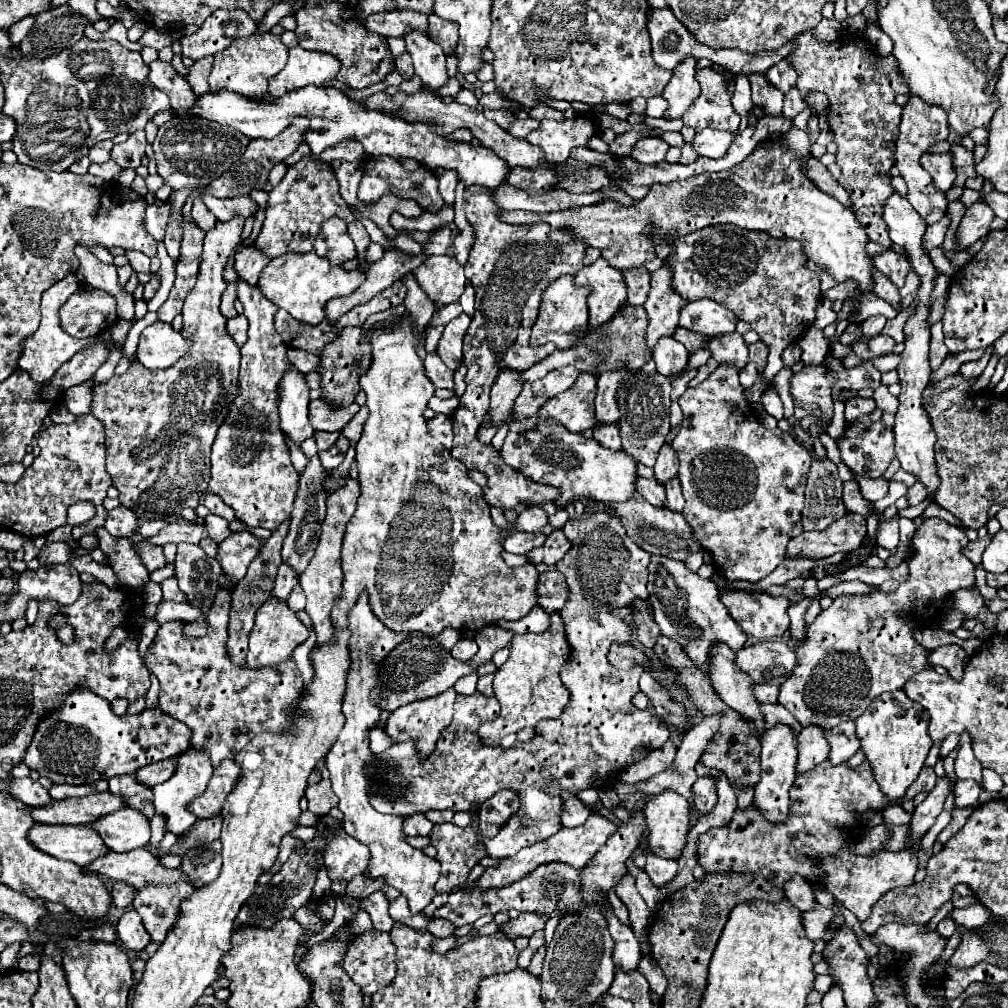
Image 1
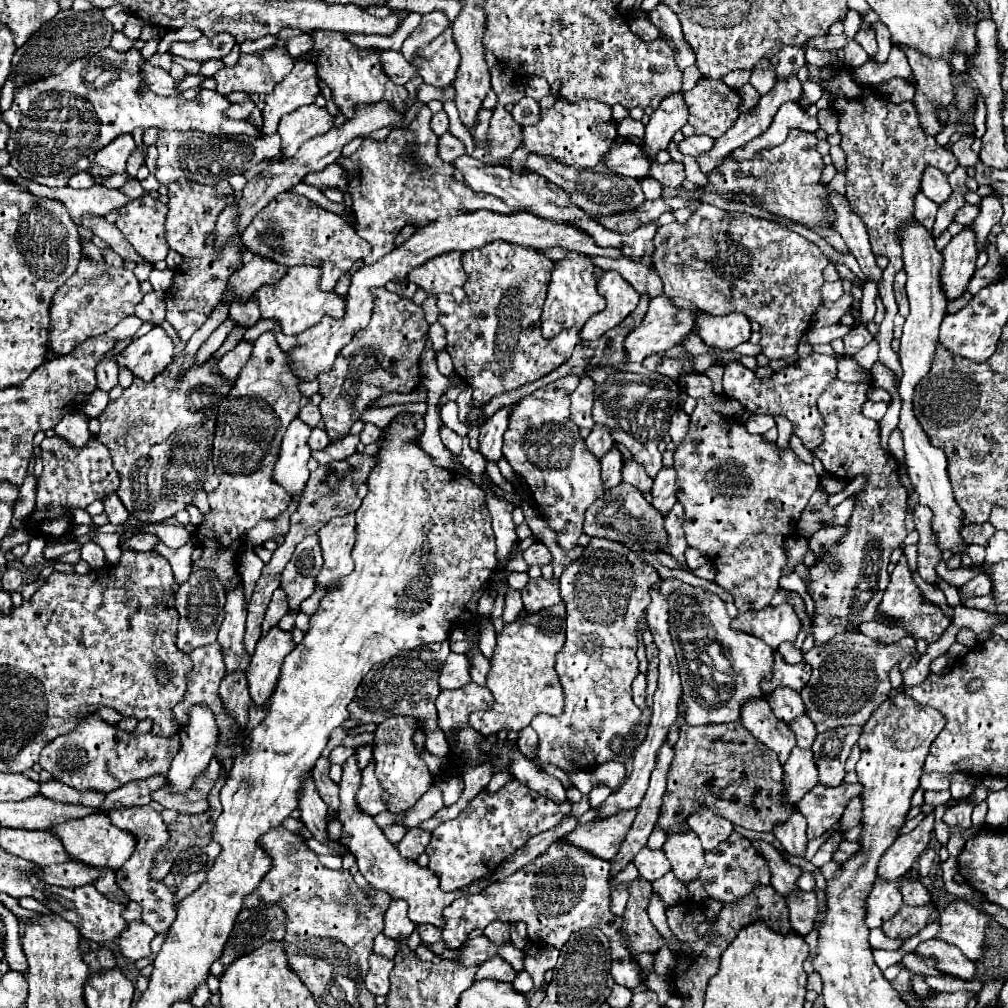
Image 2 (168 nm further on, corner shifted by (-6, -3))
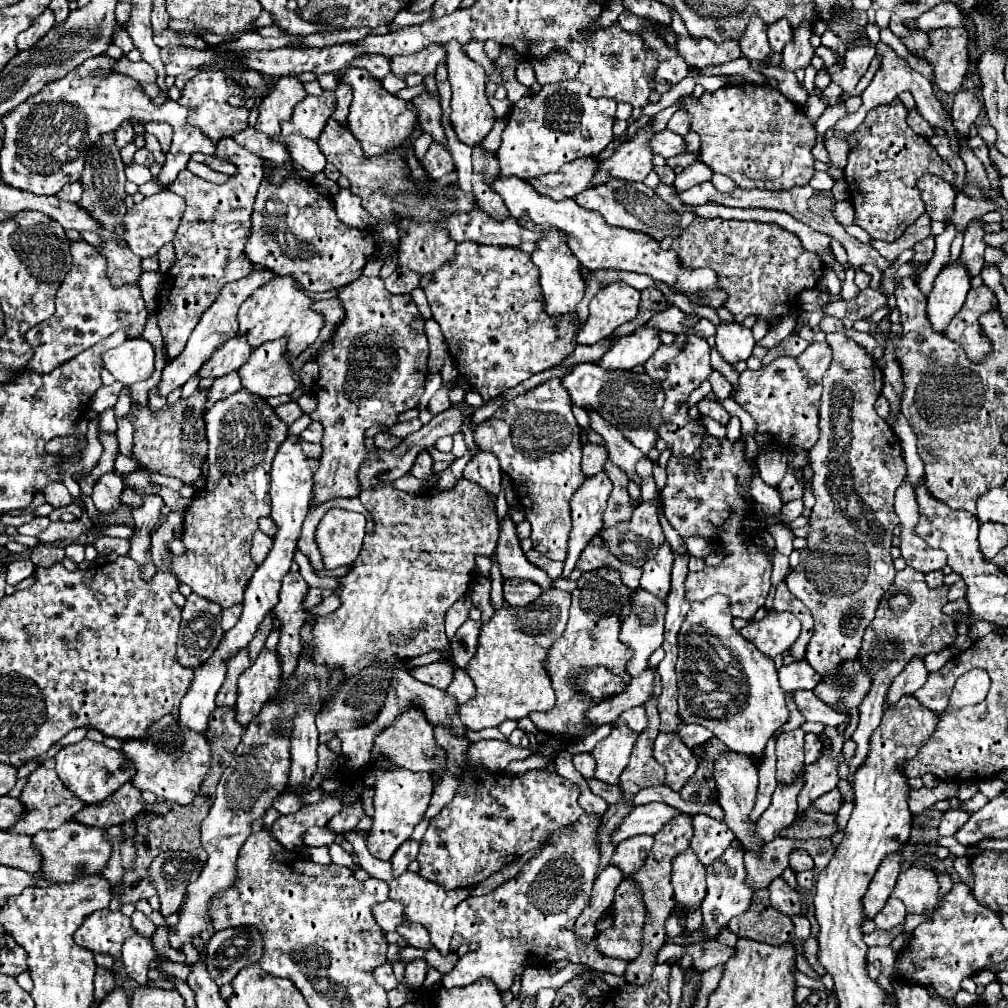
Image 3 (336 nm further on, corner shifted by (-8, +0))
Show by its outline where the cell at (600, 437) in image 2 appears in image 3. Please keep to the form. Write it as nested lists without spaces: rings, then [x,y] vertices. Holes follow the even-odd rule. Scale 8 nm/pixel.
[[[587,444],[583,448],[583,460],[581,460],[581,470],[583,470],[585,478],[591,478],[593,474],[599,474],[605,460],[607,460],[607,450],[603,446]]]

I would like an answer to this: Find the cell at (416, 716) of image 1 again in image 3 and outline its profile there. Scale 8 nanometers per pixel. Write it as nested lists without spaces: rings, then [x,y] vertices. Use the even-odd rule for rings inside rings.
[[[375,770],[375,814],[373,826],[367,832],[367,846],[369,852],[379,858],[379,860],[389,860],[391,854],[405,842],[409,840],[413,828],[421,822],[429,800],[433,792],[433,784],[429,778],[429,772],[409,772],[409,770],[393,770],[393,772],[383,772]]]

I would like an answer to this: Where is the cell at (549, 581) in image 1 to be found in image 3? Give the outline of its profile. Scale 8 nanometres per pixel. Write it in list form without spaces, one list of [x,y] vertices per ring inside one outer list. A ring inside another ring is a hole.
[[[503,578],[503,600],[509,606],[527,606],[541,594],[541,588],[527,580]]]

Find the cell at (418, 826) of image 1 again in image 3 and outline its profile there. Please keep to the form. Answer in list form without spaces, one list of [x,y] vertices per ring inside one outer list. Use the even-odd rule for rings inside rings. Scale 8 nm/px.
[[[407,840],[407,842],[403,842],[403,846],[399,846],[399,850],[389,860],[395,878],[399,878],[407,870],[407,866],[415,860],[417,852],[419,852],[419,842],[415,842],[415,840]]]

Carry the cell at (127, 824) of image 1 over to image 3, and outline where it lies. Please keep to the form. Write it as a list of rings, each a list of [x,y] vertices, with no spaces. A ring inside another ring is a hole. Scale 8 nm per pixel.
[[[71,820],[53,832],[37,832],[31,842],[43,858],[39,872],[45,874],[45,880],[49,882],[73,882],[77,876],[77,868],[85,868],[85,874],[101,872],[111,856],[111,844],[105,840],[105,830],[89,828]]]

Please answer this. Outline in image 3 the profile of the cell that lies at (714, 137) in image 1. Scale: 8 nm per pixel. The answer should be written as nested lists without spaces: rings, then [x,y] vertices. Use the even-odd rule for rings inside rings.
[[[663,130],[663,132],[653,134],[653,138],[649,140],[649,148],[653,150],[653,154],[663,156],[663,158],[671,158],[671,156],[685,152],[683,138],[671,130]]]

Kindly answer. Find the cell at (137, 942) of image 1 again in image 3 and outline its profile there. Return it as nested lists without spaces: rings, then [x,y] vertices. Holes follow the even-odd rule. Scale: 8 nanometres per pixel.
[[[135,934],[131,938],[125,940],[123,944],[123,966],[125,966],[125,972],[129,978],[133,978],[137,984],[147,984],[149,978],[147,978],[147,972],[149,972],[149,966],[151,962],[157,958],[155,950],[153,950],[153,944],[151,944],[151,938],[145,938],[141,934]]]

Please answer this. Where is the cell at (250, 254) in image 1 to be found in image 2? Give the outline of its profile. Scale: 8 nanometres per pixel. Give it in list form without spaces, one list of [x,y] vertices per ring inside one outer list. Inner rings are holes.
[[[247,297],[247,301],[235,301],[235,305],[229,309],[229,315],[237,323],[251,327],[255,321],[259,321],[259,305],[255,305],[255,297]]]

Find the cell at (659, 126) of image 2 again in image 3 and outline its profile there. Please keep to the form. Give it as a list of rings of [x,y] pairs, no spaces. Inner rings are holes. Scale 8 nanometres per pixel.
[[[647,124],[635,138],[621,144],[611,158],[601,162],[601,170],[597,172],[597,178],[593,178],[593,186],[601,186],[611,178],[643,182],[645,176],[653,170],[653,152],[649,150],[651,136],[653,132]]]

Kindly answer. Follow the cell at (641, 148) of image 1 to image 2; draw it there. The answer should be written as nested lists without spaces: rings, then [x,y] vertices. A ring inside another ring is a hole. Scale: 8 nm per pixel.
[[[625,141],[621,143],[617,149],[611,149],[603,161],[621,175],[627,177],[635,177],[635,179],[643,179],[649,175],[653,161],[645,155],[645,149],[641,143],[631,143]]]

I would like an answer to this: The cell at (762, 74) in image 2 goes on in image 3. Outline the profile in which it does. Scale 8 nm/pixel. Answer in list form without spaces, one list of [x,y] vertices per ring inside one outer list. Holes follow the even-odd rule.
[[[757,16],[749,18],[749,28],[745,28],[745,34],[741,36],[739,44],[741,44],[743,56],[747,56],[749,60],[759,60],[763,64],[765,58],[771,58],[771,66],[781,64],[781,54],[771,50],[767,42],[767,26]]]

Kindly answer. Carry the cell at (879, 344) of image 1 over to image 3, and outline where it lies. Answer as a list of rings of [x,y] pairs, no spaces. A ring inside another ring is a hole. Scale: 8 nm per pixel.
[[[841,332],[827,334],[827,344],[833,350],[833,360],[823,376],[823,398],[819,410],[821,438],[817,440],[813,450],[809,450],[811,466],[815,472],[811,486],[817,502],[809,514],[807,546],[801,550],[799,564],[785,580],[791,594],[797,596],[813,614],[815,634],[809,640],[805,660],[821,674],[821,678],[839,676],[841,664],[857,658],[857,650],[861,648],[861,636],[867,624],[873,620],[879,600],[893,584],[895,568],[889,550],[893,542],[893,528],[899,524],[899,518],[893,510],[893,498],[897,486],[903,482],[905,476],[901,444],[899,440],[895,440],[897,436],[887,424],[887,420],[879,418],[873,410],[873,404],[881,396],[883,388],[881,368],[865,348],[861,348],[857,342],[853,342]],[[825,552],[851,552],[851,556],[835,558],[833,554]]]

